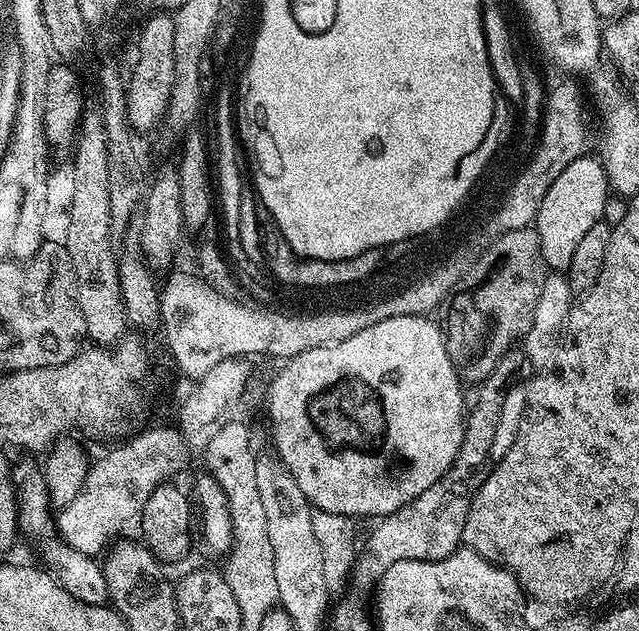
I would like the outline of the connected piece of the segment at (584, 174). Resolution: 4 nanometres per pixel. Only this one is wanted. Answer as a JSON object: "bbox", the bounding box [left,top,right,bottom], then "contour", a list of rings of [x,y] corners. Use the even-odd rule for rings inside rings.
{"bbox":[536,155,612,271],"contour":[[[583,155],[577,157],[564,171],[560,171],[556,183],[548,187],[548,195],[540,203],[536,220],[538,238],[542,248],[542,260],[551,270],[565,271],[572,263],[572,255],[580,239],[597,223],[603,220],[602,212],[606,209],[606,196],[611,196],[612,190],[606,180],[606,172],[597,156]]]}

